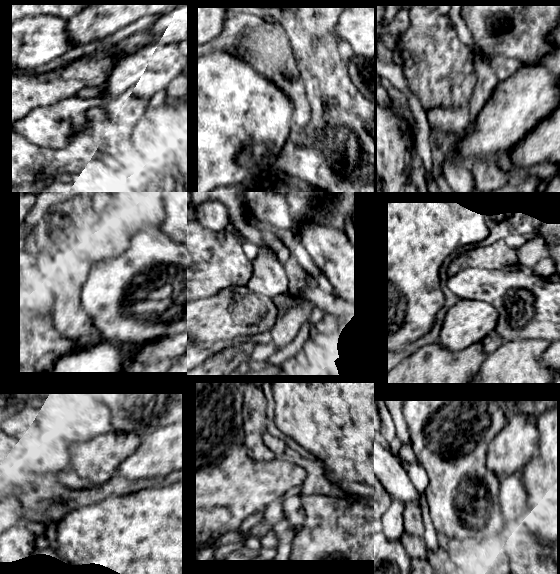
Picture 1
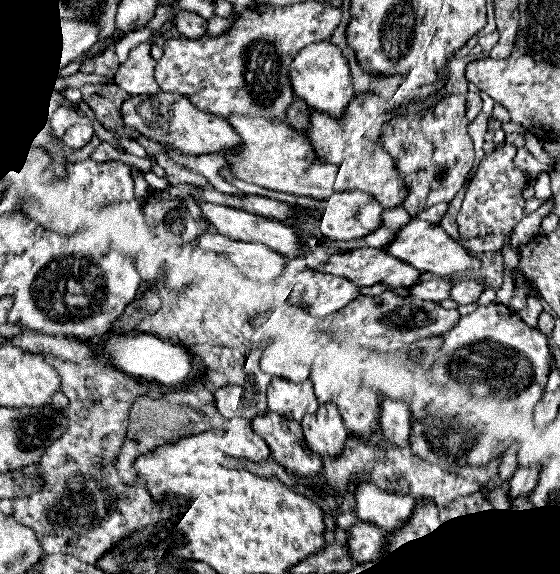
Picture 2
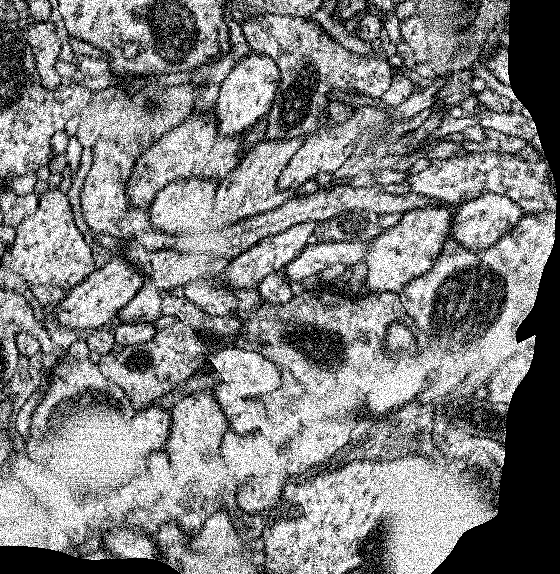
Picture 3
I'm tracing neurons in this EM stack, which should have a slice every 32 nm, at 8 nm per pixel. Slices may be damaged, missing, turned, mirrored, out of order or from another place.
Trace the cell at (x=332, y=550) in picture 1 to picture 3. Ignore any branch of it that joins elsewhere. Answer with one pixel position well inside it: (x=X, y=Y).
(x=114, y=132)

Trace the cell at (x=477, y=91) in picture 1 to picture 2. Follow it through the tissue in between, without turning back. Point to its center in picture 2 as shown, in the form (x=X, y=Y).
(x=448, y=220)

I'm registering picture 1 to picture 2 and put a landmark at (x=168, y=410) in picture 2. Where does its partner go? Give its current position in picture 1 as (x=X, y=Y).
(x=264, y=34)

